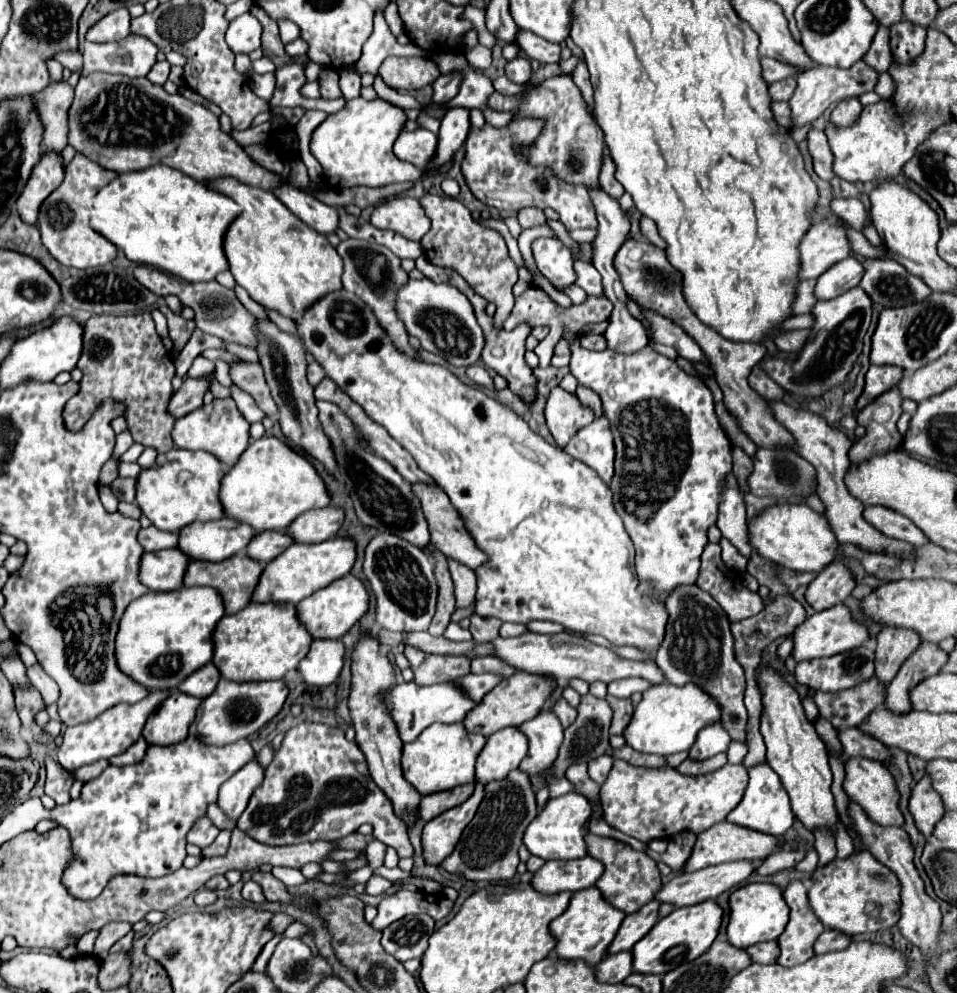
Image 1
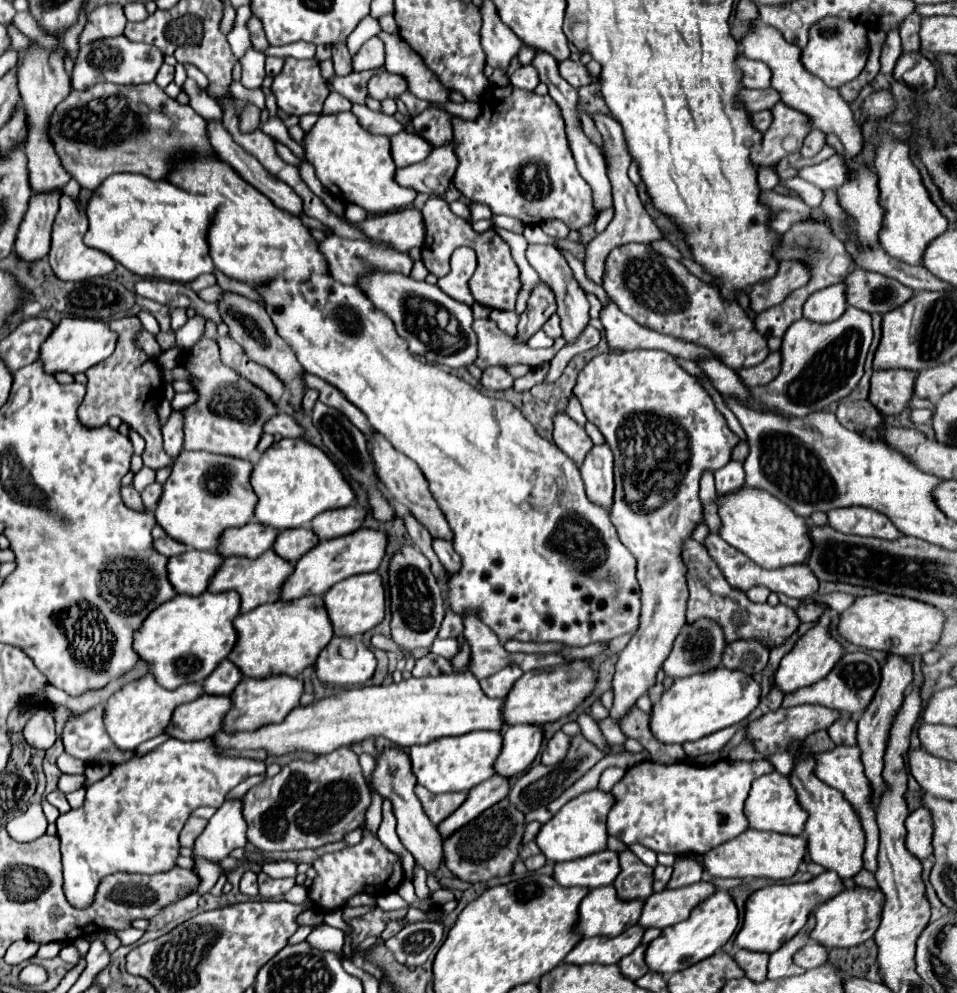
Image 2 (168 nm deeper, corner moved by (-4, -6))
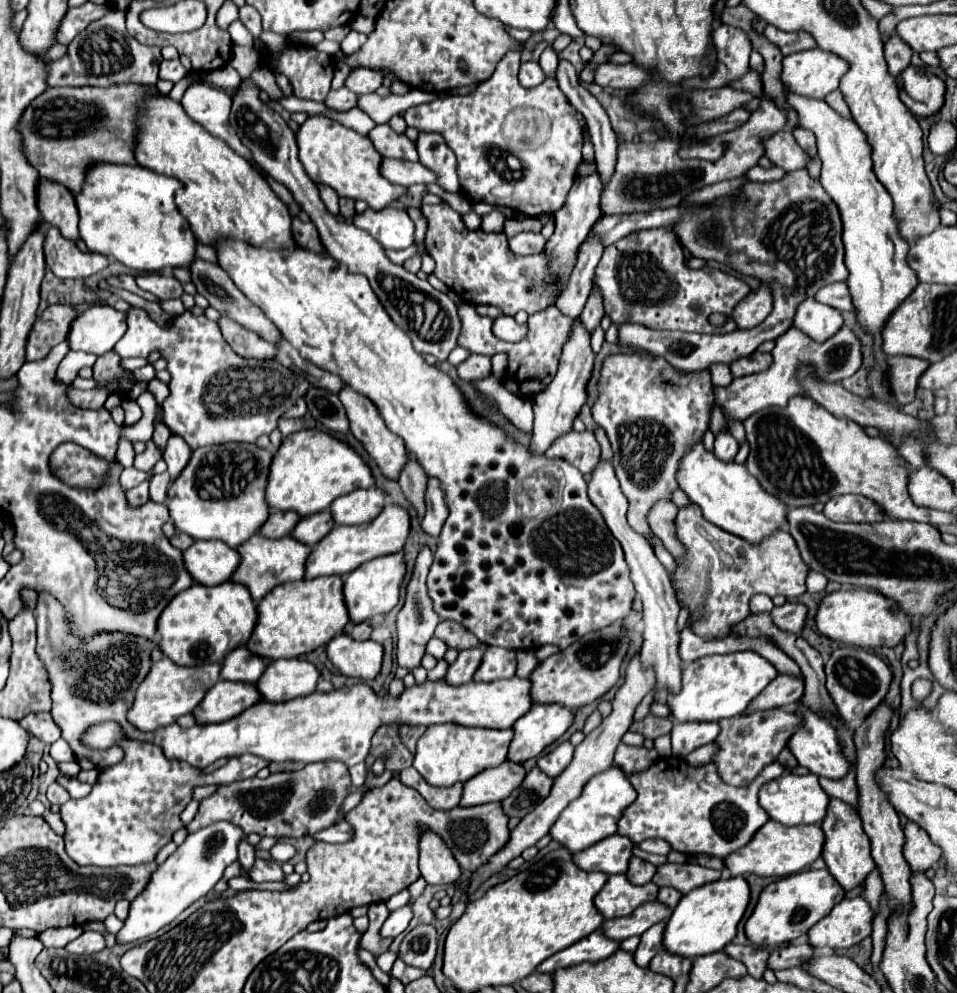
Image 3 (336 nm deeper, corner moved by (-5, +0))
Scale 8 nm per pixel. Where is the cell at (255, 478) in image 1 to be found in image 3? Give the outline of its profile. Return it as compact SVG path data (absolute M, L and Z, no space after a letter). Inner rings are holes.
M311 428L287 436L275 452L267 486L267 502L277 510L295 510L301 516L311 516L327 510L335 498L373 484L375 478L371 468L347 442L323 430Z

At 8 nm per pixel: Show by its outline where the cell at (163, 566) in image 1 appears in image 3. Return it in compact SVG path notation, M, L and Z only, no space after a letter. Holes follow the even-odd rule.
M197 540L183 558L193 580L207 586L229 580L241 562L241 554L221 540Z

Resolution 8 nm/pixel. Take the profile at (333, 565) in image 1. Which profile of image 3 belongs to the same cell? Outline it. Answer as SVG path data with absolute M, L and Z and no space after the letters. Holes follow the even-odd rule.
M385 504L383 512L371 522L357 524L357 526L335 526L321 542L317 542L313 546L313 552L307 560L305 578L331 576L331 574L343 576L343 574L353 572L355 568L359 568L363 562L367 562L371 558L399 552L399 550L403 550L403 544L409 536L409 528L411 528L409 512L397 504Z

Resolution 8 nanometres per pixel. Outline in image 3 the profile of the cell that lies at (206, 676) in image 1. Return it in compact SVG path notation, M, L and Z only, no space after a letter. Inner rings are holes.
M239 646L223 660L221 678L231 682L257 682L267 668L267 660L251 654L247 646Z

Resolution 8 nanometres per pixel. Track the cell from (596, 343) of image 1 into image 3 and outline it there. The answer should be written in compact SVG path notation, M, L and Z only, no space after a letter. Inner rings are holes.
M497 316L493 320L493 334L505 342L519 342L527 326L519 326L511 316Z

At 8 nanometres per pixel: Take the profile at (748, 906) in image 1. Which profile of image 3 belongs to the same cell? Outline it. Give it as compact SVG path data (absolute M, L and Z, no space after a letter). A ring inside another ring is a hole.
M805 870L797 872L793 876L781 878L773 884L769 884L747 920L745 932L749 940L773 940L773 942L753 942L757 946L775 946L785 944L801 934L805 934L813 924L817 924L821 918L825 918L831 908L845 898L845 892L841 886L837 886L837 880L829 874L829 870Z

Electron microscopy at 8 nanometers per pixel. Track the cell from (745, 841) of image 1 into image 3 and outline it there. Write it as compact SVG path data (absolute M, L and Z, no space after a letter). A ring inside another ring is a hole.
M769 820L761 830L757 830L757 834L753 836L753 842L749 842L745 850L737 850L737 854L731 854L731 858L725 860L725 866L731 870L733 876L739 876L739 874L789 876L811 866L821 856L823 842L825 842L825 834L819 824L785 826L775 820Z

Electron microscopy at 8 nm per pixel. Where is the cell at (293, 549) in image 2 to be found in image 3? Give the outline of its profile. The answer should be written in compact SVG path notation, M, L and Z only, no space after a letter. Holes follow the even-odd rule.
M325 510L325 512L321 512L321 514L317 514L317 516L303 518L303 520L295 526L293 538L301 540L301 542L305 542L305 544L309 544L309 546L313 546L313 544L317 544L323 536L327 536L333 526L335 526L333 516L331 516L329 510Z

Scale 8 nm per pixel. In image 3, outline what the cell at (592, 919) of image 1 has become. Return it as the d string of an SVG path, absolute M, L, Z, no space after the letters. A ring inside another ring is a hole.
M625 874L609 876L601 892L595 896L595 906L603 914L603 918L629 916L637 906L655 900L657 892L659 886L655 882L633 886Z

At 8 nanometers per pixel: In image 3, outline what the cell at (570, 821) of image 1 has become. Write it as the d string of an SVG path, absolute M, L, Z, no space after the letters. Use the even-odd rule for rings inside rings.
M611 766L603 774L595 774L585 786L579 798L575 798L557 818L557 822L551 828L551 838L557 840L559 844L567 846L571 852L581 852L599 840L613 836L617 832L617 822L627 806L631 806L637 798L635 788L631 786L629 778L625 776L623 770L617 766Z

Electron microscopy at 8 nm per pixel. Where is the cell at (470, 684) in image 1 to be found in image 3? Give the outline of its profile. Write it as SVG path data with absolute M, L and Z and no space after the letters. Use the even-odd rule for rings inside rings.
M487 646L473 680L475 682L493 682L493 680L513 678L513 676L515 676L515 652L501 650L497 646Z

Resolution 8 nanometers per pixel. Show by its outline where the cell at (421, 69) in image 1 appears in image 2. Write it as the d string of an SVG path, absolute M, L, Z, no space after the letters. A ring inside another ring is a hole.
M382 72L370 78L368 82L368 94L376 100L384 100L384 98L398 98L400 94L404 94L408 90L408 82L404 76L400 74L390 74L390 72Z

